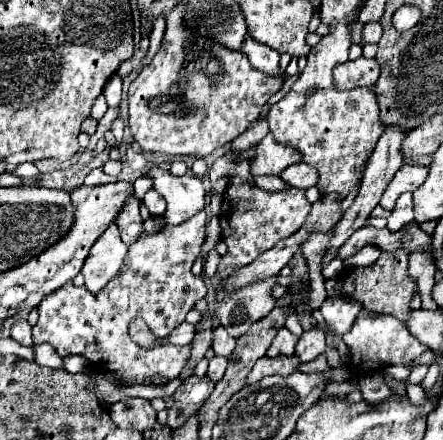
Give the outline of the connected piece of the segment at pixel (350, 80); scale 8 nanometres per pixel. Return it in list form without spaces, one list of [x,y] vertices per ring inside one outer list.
[[[359,57],[355,61],[347,61],[335,67],[333,79],[337,81],[339,89],[353,89],[353,87],[369,87],[379,79],[381,65],[379,61]]]

